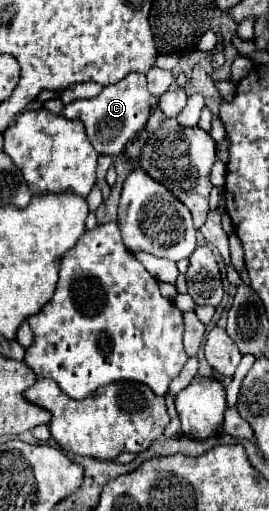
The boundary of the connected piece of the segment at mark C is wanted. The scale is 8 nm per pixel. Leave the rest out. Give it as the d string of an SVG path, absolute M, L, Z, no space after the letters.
M129 73L123 81L115 85L107 85L97 97L93 99L75 99L69 105L65 105L63 115L67 119L79 119L85 129L87 137L93 143L95 151L101 155L119 155L125 147L125 143L145 127L149 119L149 91L145 75L141 73Z

